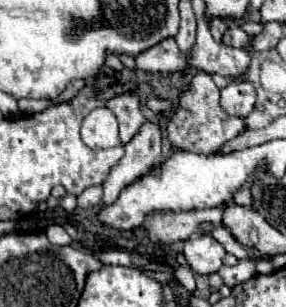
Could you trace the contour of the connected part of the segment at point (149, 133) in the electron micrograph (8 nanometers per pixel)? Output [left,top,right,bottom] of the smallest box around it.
[102,122,164,206]

